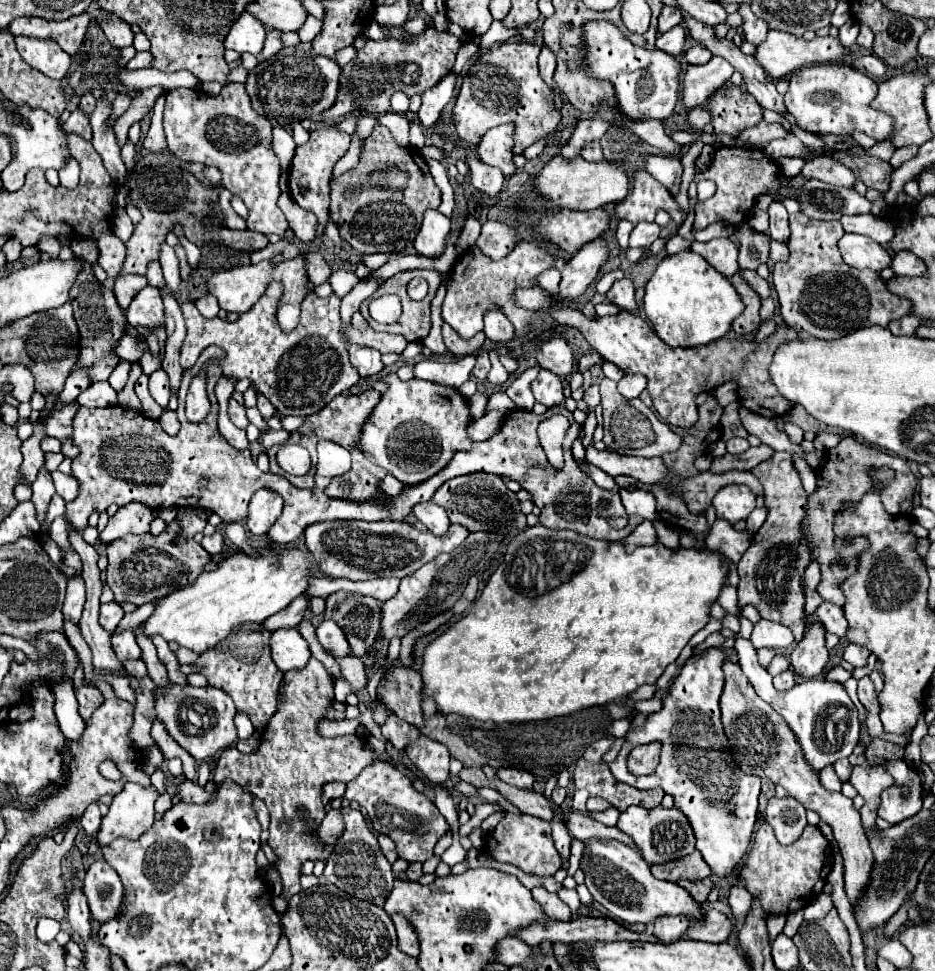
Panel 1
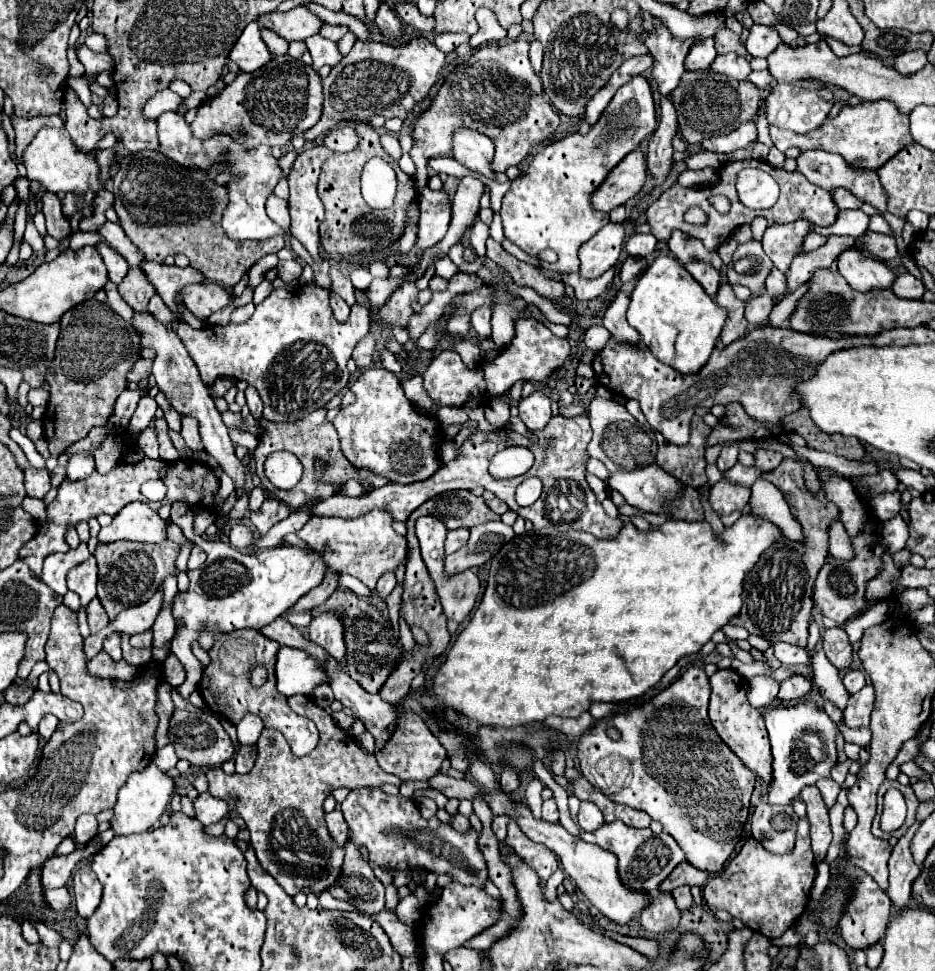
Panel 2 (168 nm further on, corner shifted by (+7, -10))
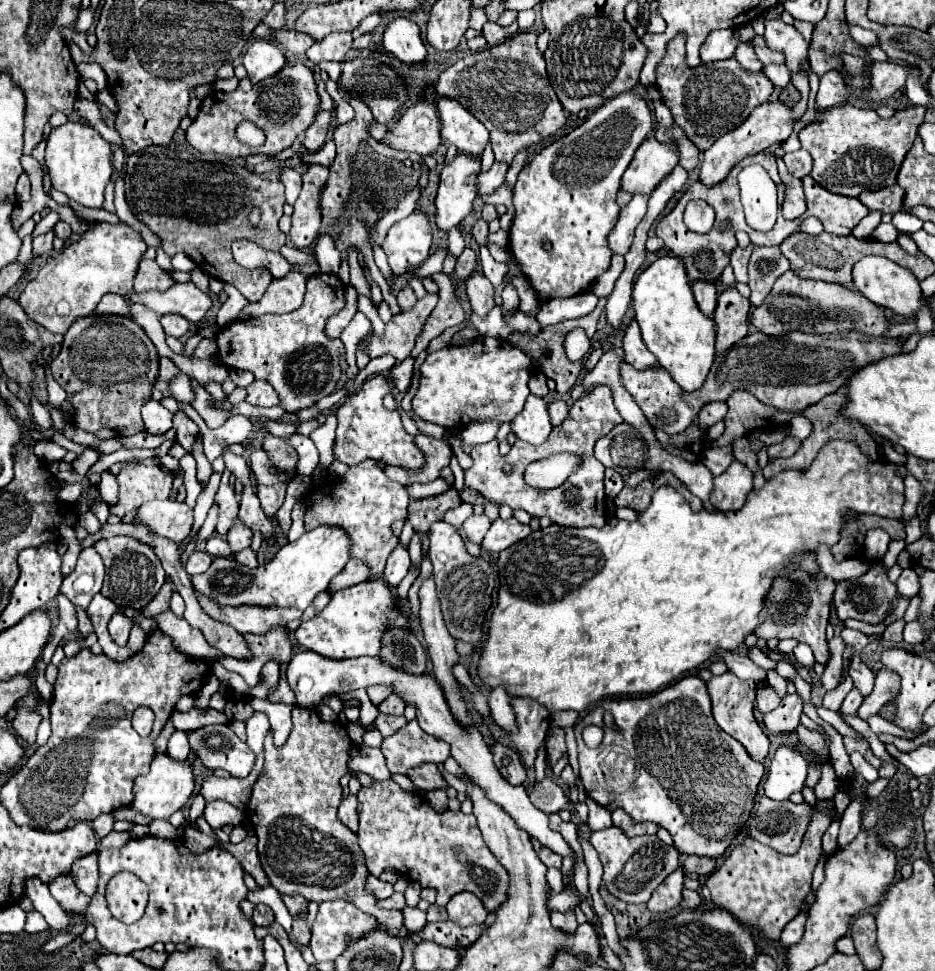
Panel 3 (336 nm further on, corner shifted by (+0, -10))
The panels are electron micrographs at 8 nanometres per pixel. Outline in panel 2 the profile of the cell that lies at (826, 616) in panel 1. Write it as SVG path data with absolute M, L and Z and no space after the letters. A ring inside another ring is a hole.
M829 628L823 634L823 648L835 668L847 672L853 662L853 648L843 628Z

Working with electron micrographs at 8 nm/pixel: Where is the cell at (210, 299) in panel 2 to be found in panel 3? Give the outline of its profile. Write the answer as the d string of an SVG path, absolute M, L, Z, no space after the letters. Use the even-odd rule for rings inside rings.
M192 282L174 284L166 292L144 292L144 294L132 292L130 298L134 302L148 306L158 316L180 314L194 324L204 320L206 312L212 308L212 296L196 288L196 284Z

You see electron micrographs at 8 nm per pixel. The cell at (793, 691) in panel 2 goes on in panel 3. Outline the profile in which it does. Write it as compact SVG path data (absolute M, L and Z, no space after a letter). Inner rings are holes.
M786 694L778 708L774 708L770 714L764 714L766 730L772 734L790 734L798 728L800 716L804 710L804 702L798 694Z

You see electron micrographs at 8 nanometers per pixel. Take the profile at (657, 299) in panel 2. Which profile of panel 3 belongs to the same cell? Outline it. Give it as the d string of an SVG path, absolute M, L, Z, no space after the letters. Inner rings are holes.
M664 256L652 262L636 280L632 290L634 318L640 326L642 340L648 350L658 358L674 380L686 390L698 390L704 384L706 374L712 368L716 354L716 324L712 316L706 316L694 300L692 284L680 258Z

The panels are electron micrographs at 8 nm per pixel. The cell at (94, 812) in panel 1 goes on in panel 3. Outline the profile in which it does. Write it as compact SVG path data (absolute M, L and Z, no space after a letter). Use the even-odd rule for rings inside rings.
M102 814L102 816L98 816L98 818L94 818L94 820L90 822L90 826L92 826L92 830L96 832L98 838L106 836L106 834L112 830L112 824L114 824L112 814Z

